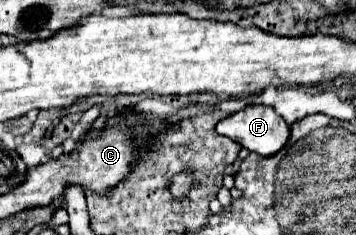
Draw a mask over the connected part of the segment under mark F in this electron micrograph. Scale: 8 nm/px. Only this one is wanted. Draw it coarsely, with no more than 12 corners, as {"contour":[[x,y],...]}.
{"contour":[[247,105],[217,133],[269,157],[289,139],[273,107]]}

